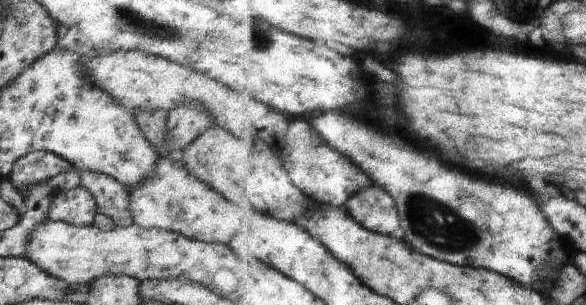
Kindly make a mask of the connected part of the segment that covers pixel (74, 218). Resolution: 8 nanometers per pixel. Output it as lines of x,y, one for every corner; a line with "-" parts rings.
82,186
58,194
48,210
50,221
63,221
73,226
89,226
94,223
97,207
88,190

